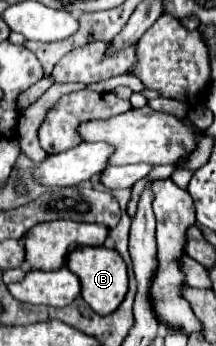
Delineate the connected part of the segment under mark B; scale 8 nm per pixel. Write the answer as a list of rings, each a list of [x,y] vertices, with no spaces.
[[[96,246],[96,248],[76,248],[74,252],[70,252],[68,262],[66,262],[68,270],[72,270],[78,278],[80,278],[80,286],[82,286],[82,298],[90,304],[90,308],[94,312],[98,312],[100,316],[108,316],[112,314],[118,306],[120,300],[124,300],[126,292],[128,292],[128,276],[126,276],[126,262],[122,260],[122,256],[116,250],[104,248],[104,246]]]

